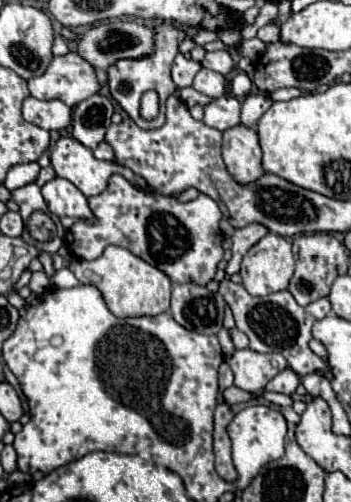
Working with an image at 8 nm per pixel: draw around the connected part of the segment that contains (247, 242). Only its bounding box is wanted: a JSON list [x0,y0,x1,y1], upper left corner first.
[225,223,269,275]

